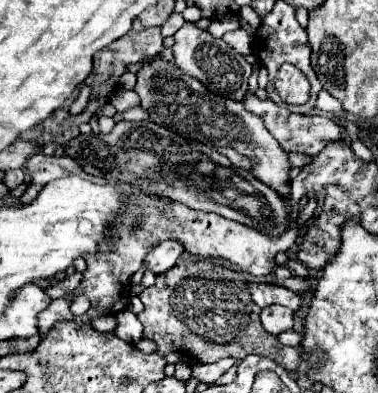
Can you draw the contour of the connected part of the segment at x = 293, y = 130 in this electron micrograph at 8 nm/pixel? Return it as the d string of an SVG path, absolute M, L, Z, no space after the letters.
M247 92L243 100L245 108L249 108L253 114L261 116L265 122L265 128L277 138L281 148L285 152L303 152L307 156L319 154L329 142L341 142L343 140L343 126L327 116L317 114L293 114L287 108L279 108L273 100L259 100L255 94Z

